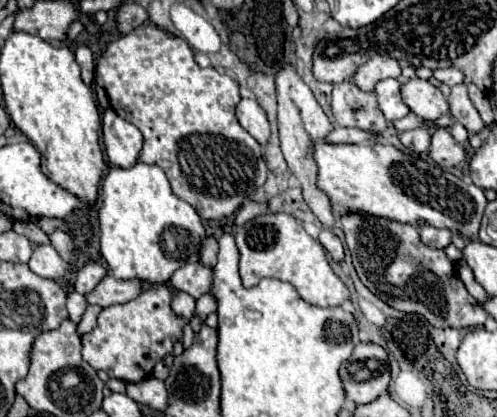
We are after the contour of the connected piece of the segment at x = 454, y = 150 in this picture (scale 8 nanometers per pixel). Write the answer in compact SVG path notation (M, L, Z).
M436 128L432 134L432 146L430 146L430 156L436 164L444 168L460 166L466 160L466 150L462 144L458 144L448 128Z

